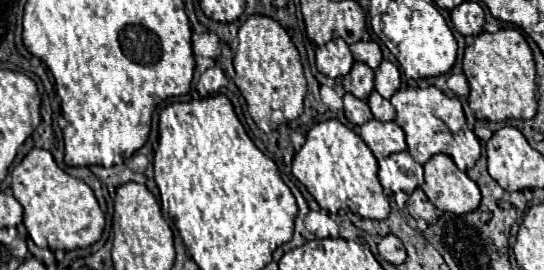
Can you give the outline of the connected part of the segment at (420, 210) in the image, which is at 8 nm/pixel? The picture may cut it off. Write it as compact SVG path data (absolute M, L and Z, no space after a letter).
M417 188L409 200L407 200L407 208L409 208L409 214L417 220L417 218L423 218L427 224L435 224L435 220L439 218L437 216L437 208L429 202L429 198L425 196L425 192L421 188Z

